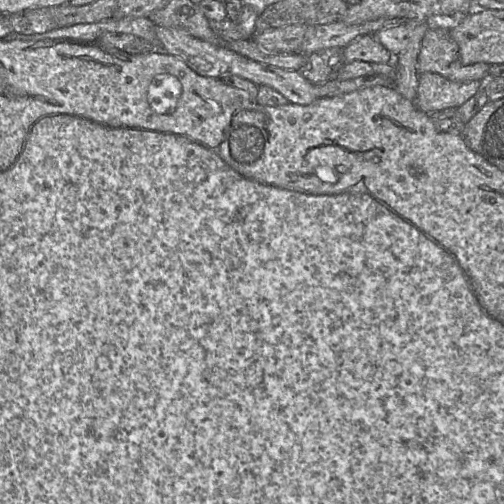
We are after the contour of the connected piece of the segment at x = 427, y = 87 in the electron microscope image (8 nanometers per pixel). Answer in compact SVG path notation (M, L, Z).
M423 72L419 73L415 103L427 114L459 108L483 87L480 81L457 82L437 73Z

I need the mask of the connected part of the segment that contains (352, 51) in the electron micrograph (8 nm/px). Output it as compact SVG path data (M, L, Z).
M365 34L343 48L345 63L365 61L374 63L393 62L393 54L387 50L374 34Z

